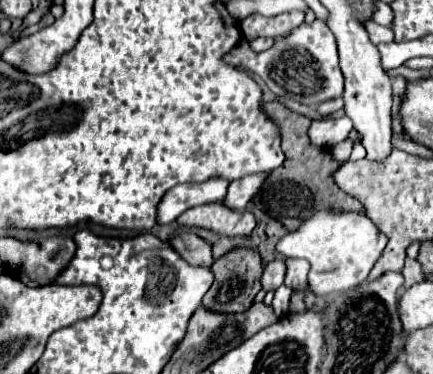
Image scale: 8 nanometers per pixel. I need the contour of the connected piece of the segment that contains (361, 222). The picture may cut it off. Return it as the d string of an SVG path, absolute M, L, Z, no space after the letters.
M319 212L311 220L307 220L303 228L283 236L283 240L279 240L277 244L277 250L285 258L309 260L311 262L309 286L317 296L327 296L329 292L347 292L347 288L355 288L357 284L361 284L369 276L375 262L381 258L385 246L387 246L387 236L367 216L359 216L357 212Z

